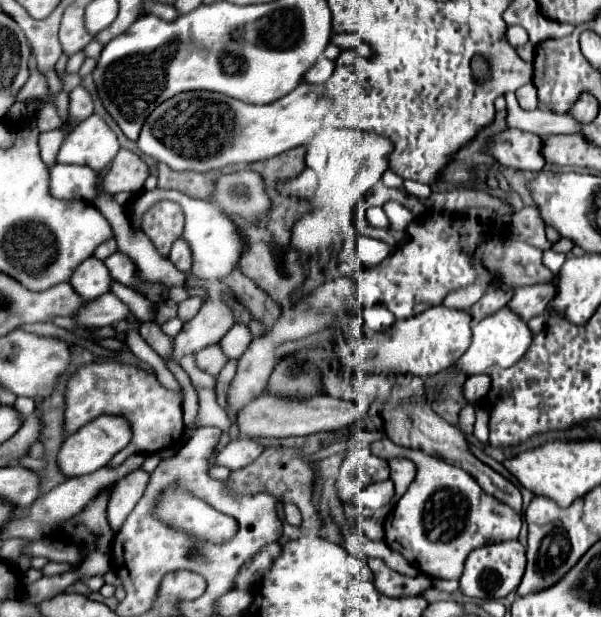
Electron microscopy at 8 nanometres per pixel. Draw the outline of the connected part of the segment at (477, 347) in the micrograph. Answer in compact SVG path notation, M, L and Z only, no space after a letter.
M501 308L499 312L491 314L489 318L483 318L479 324L473 326L473 342L469 350L461 356L461 362L457 362L457 368L465 376L491 374L495 368L509 368L527 352L527 348L531 346L531 340L533 340L533 334L527 322L511 308Z

